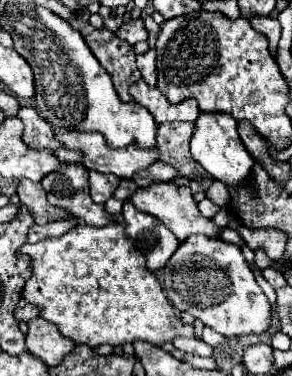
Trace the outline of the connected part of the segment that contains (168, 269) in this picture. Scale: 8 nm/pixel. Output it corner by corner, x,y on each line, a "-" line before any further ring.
190,235
180,243
162,271
162,287
178,311
188,311
224,337
264,333
270,325
270,303
256,283
238,245
206,235

